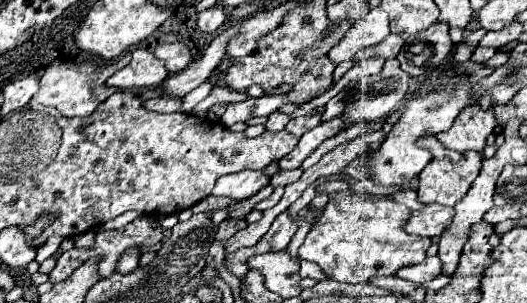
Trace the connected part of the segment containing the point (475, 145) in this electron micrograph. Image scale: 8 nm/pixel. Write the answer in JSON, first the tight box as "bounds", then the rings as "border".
{"bounds":[437,105,497,153],"border":[[[471,105],[467,109],[463,109],[453,127],[445,133],[439,133],[437,139],[453,151],[465,153],[465,151],[477,151],[483,153],[485,145],[487,145],[487,137],[493,133],[497,125],[497,119],[491,111],[481,111],[479,105]]]}

